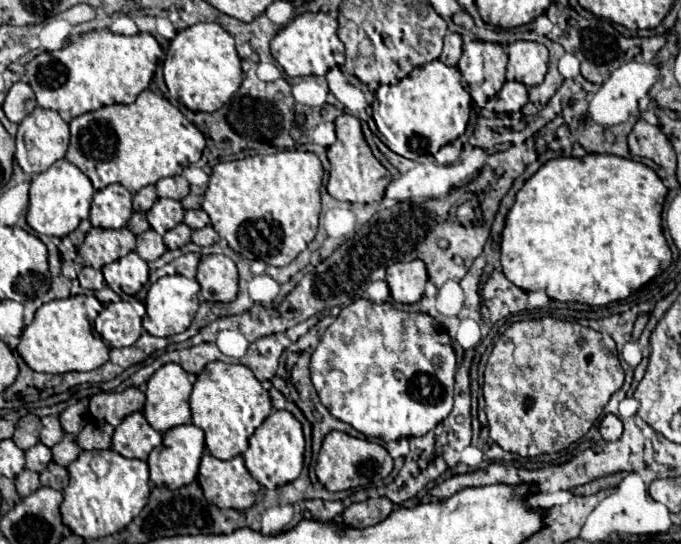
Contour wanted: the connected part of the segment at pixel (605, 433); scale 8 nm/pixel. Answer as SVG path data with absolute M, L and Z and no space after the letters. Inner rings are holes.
M605 414L605 418L599 424L599 432L603 440L617 440L623 432L623 422L615 414Z

